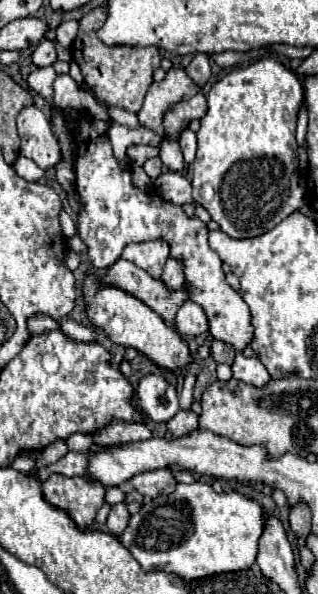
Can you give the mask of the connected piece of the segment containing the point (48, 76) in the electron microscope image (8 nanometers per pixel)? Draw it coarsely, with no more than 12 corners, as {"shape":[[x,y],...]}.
{"shape":[[51,67],[29,73],[27,87],[53,103]]}

